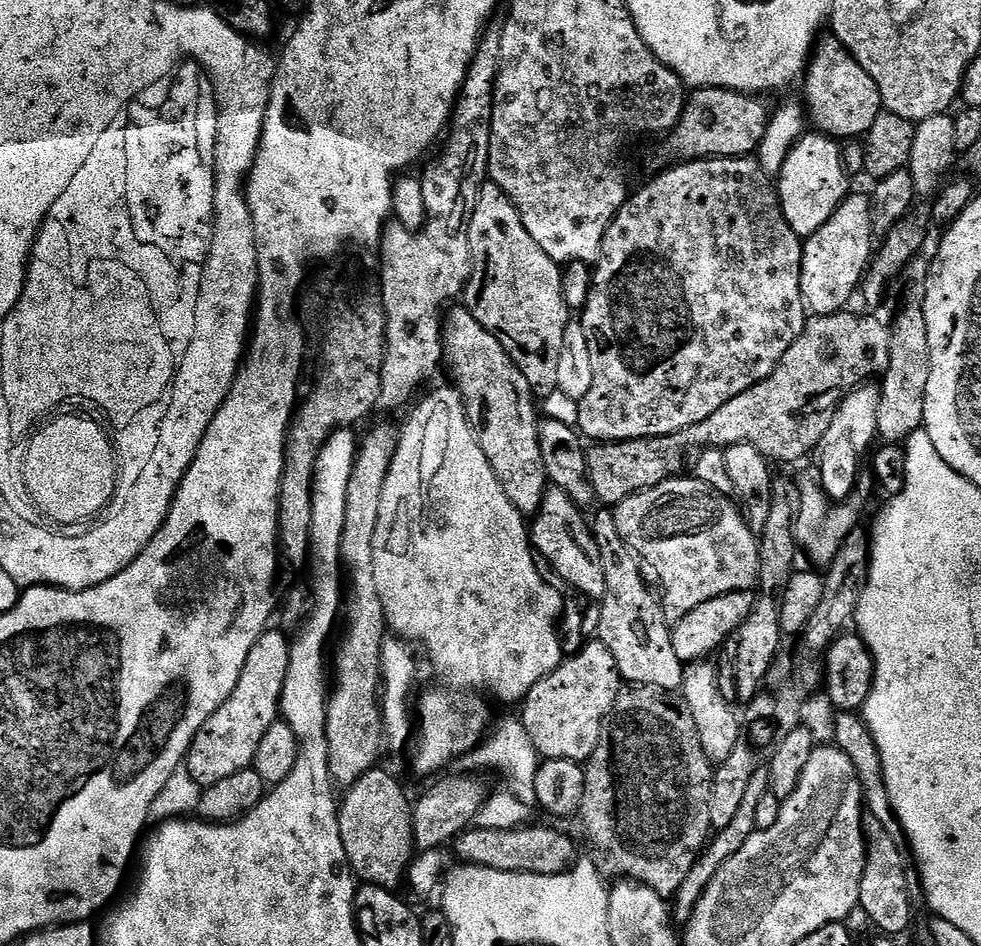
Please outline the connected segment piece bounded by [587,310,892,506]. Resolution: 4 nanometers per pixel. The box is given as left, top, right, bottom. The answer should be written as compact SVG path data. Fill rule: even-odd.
M852 310L835 312L829 316L812 316L805 323L802 334L790 346L790 350L786 350L786 354L782 354L780 364L769 376L762 382L758 382L754 386L750 386L750 390L746 390L742 394L738 394L738 398L730 398L730 402L726 402L726 406L721 406L720 409L714 410L714 414L710 414L710 418L706 418L702 422L698 422L694 426L690 426L681 432L675 432L672 436L651 436L649 440L617 440L615 442L600 442L595 446L587 449L588 454L588 477L592 483L592 491L597 501L601 500L601 505L615 506L621 504L626 498L630 498L634 494L638 494L642 490L650 490L654 486L658 486L664 480L670 480L681 475L680 472L684 468L684 459L687 458L688 452L695 453L697 450L705 448L725 449L735 444L752 444L757 448L764 457L770 462L781 460L784 464L792 464L795 460L800 460L803 456L808 456L817 451L822 442L822 434L826 434L826 430L830 427L830 422L836 413L836 407L849 396L855 388L859 388L871 381L873 378L879 377L888 370L888 359L890 358L890 342L892 341L892 333L887 323L883 324L880 320L875 320L872 316L855 316Z

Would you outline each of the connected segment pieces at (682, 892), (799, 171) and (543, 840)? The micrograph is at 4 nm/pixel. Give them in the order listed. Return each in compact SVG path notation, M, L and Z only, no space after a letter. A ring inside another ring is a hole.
M761 766L758 774L754 774L748 786L746 786L745 797L742 798L741 809L738 810L737 817L730 824L719 829L715 836L708 842L707 846L696 857L696 865L686 874L682 886L677 890L674 897L674 916L680 919L680 922L686 922L692 917L692 911L696 908L696 903L702 898L704 888L712 880L712 876L725 864L730 857L733 857L742 846L746 844L755 831L769 829L778 822L778 816L781 814L782 802L776 795L770 792L768 787L767 767Z
M805 134L798 139L778 177L780 205L790 226L801 238L813 236L818 229L826 226L850 192L850 176L844 169L841 145L833 137L815 135Z
M521 826L518 828L482 828L473 827L467 832L460 833L454 841L454 849L466 864L477 864L483 868L493 868L503 872L525 872L526 874L558 874L566 872L578 859L576 844L564 832L559 832L556 828L528 828L532 826Z

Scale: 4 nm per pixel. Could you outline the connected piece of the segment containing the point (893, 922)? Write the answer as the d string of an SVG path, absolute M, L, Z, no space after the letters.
M871 814L865 815L864 818L864 839L866 847L864 850L864 873L862 874L862 882L860 883L860 902L859 907L864 908L864 912L877 924L880 928L908 928L912 924L912 904L913 897L908 895L908 877L904 872L904 858L900 854L901 847L896 845L894 838L890 838L890 834L886 834L886 830L882 826L882 822L878 822L878 818Z

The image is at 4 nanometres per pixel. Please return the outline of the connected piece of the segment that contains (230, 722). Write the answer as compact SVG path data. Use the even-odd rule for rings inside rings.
M266 630L254 642L254 650L246 658L246 666L242 666L242 674L238 678L238 686L206 718L206 722L198 730L194 742L188 747L186 767L192 777L200 784L201 789L214 786L214 782L222 782L222 778L230 778L230 774L238 774L238 770L253 767L258 754L258 744L262 742L272 724L277 723L280 716L280 695L286 682L286 670L290 662L289 637L280 632Z

